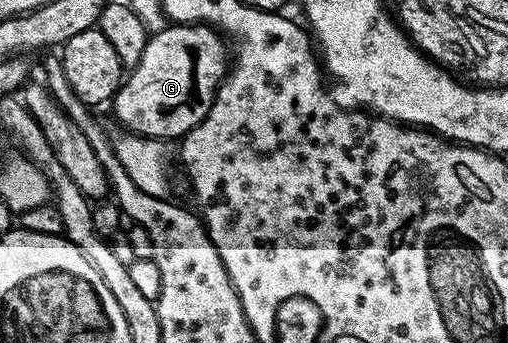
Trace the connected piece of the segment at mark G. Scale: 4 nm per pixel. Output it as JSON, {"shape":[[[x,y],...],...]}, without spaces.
{"shape":[[[169,25],[163,31],[154,32],[148,38],[138,65],[130,68],[113,100],[115,115],[123,129],[152,141],[179,141],[189,134],[209,113],[219,84],[228,74],[227,47],[222,41],[220,32],[206,25]]]}

